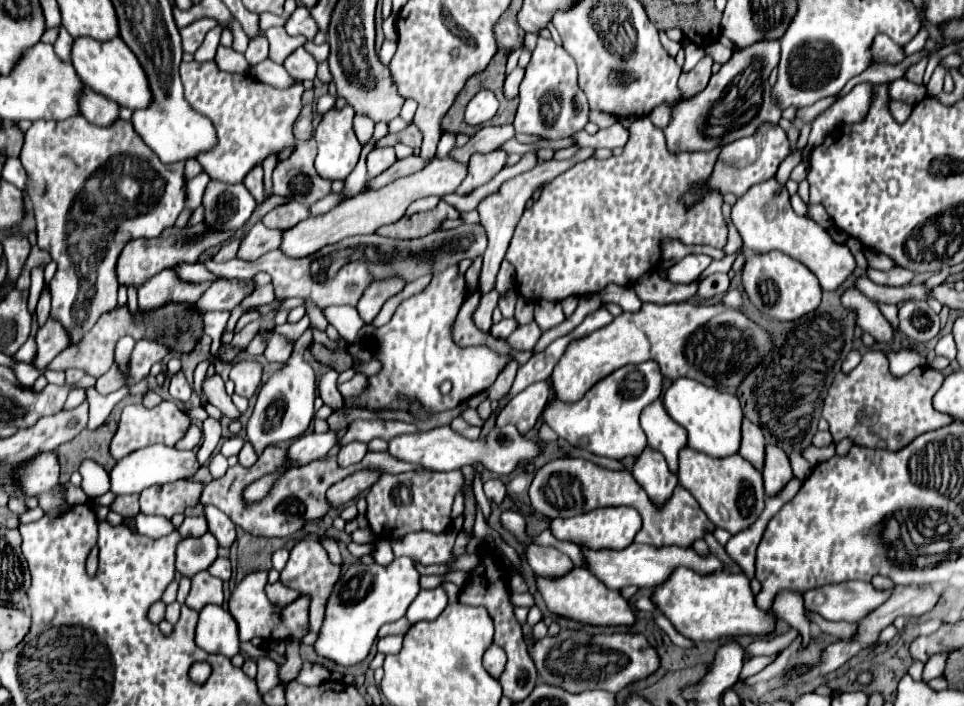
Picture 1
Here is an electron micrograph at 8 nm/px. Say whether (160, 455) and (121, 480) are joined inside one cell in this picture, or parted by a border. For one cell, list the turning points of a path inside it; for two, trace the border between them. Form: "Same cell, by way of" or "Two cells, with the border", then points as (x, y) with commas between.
Same cell, by way of (140, 474)

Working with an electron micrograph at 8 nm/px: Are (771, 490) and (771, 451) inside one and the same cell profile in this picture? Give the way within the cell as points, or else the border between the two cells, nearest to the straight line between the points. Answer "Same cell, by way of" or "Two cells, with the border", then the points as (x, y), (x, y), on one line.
Same cell, by way of (772, 471)

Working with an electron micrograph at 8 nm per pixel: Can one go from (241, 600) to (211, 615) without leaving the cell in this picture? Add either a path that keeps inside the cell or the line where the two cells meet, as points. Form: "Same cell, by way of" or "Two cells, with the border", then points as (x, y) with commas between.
Two cells, with the border (229, 610), (230, 614), (232, 614), (232, 616), (234, 617), (234, 620), (236, 620), (236, 622), (238, 623), (238, 636), (240, 637), (241, 643)

